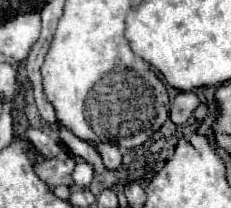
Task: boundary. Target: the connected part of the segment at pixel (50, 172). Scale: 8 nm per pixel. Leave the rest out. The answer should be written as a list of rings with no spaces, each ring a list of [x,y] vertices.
[[[31,151],[31,161],[37,169],[37,175],[49,185],[49,187],[57,187],[57,185],[67,185],[73,187],[73,179],[71,173],[75,169],[75,159],[69,157],[67,161],[59,161],[56,158],[40,156],[35,151]]]

